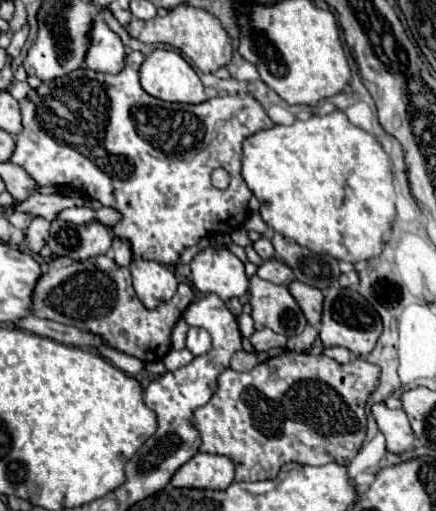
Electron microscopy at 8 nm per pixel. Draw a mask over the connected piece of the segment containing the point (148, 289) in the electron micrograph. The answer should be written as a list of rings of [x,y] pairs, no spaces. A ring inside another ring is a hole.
[[[134,257],[130,263],[130,273],[134,291],[146,309],[156,309],[160,303],[170,301],[176,293],[178,279],[168,265]]]

